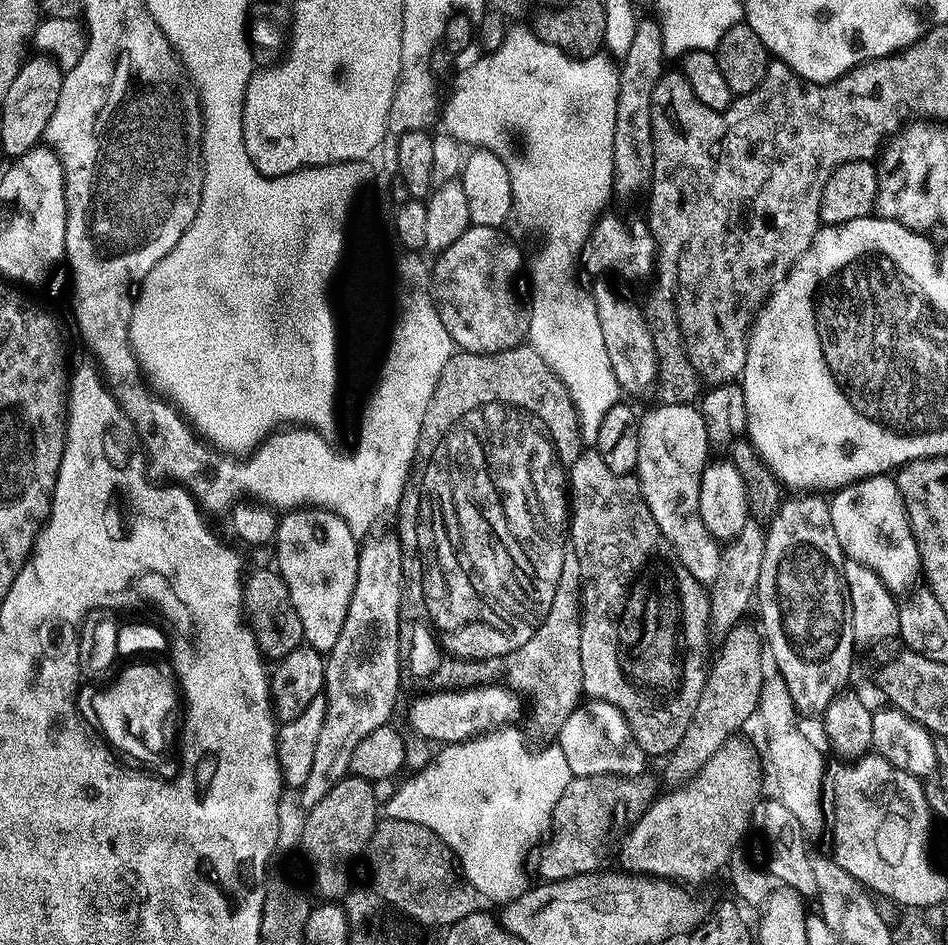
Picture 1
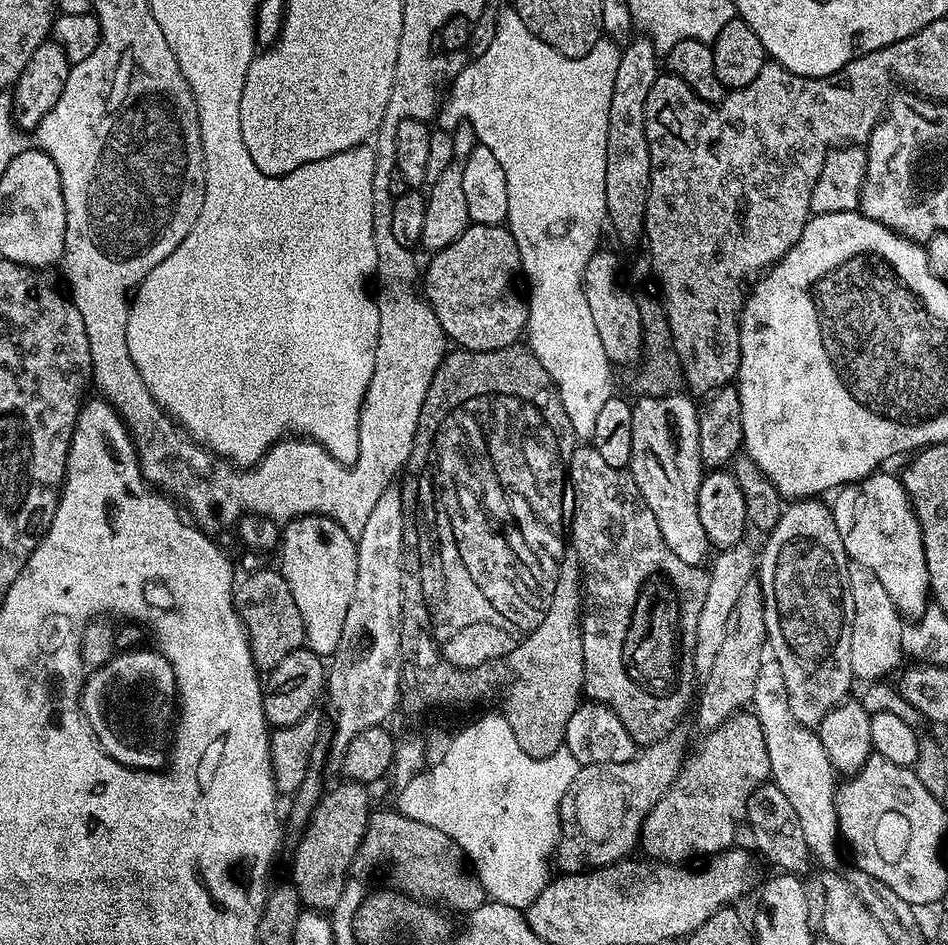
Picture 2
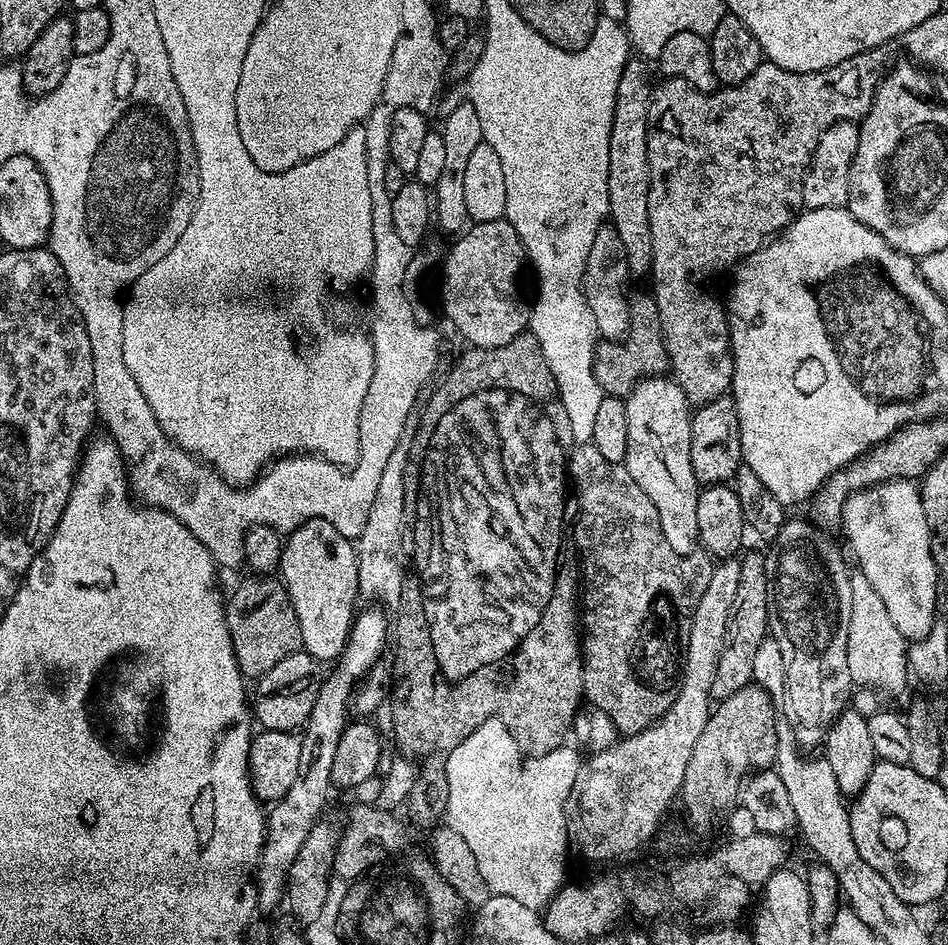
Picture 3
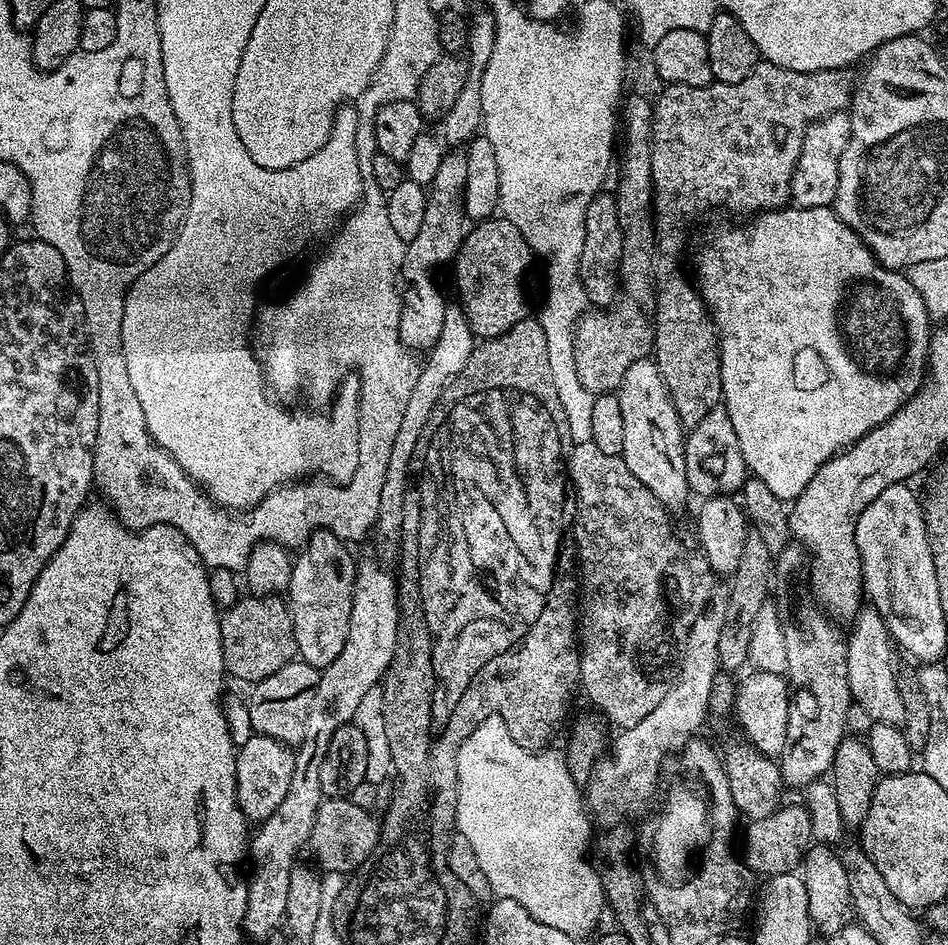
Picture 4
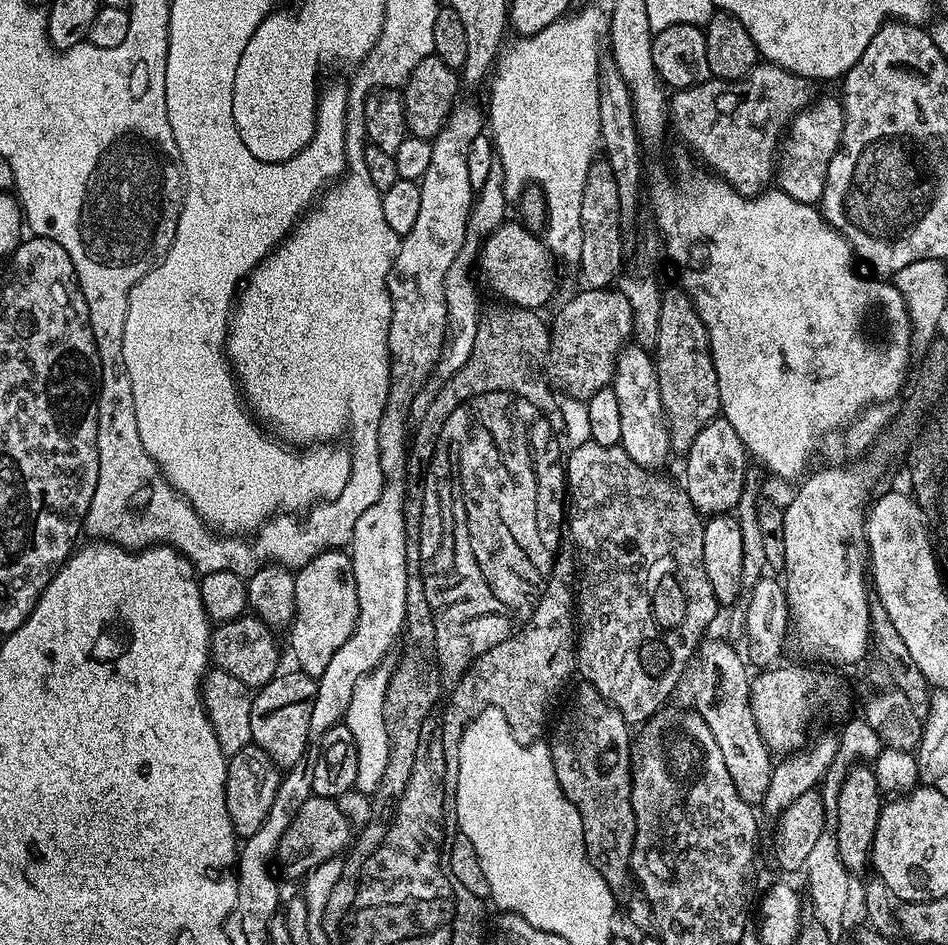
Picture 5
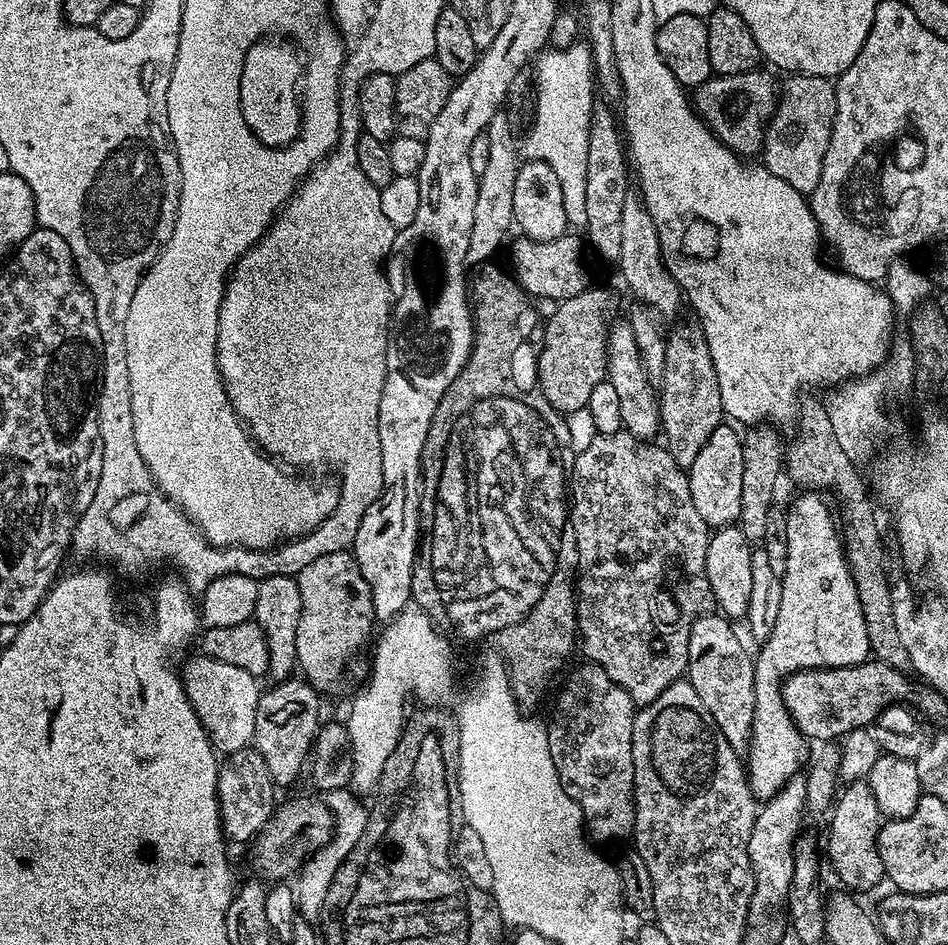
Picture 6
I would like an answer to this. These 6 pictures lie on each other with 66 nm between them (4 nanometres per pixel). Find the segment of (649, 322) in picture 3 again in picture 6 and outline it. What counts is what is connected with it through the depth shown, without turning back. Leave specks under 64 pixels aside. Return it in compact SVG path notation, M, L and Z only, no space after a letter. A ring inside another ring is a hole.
M592 286L580 296L557 303L555 308L556 313L549 320L547 318L543 325L544 346L534 365L534 372L540 379L538 385L540 395L546 398L546 402L550 402L550 406L555 408L557 413L567 414L587 408L594 386L598 386L606 379L610 324L609 321L604 321L604 315L612 308L612 296L606 289Z

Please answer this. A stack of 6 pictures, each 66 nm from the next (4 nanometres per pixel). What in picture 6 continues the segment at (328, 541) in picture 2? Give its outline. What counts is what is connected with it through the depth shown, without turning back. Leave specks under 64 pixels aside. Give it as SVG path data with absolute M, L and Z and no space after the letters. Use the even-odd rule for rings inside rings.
M351 551L323 554L310 565L302 569L295 577L298 586L298 594L302 598L302 608L298 618L296 630L296 663L299 671L310 681L313 688L323 690L328 680L336 680L344 663L359 650L364 644L364 639L372 632L374 617L372 615L372 595L368 590L360 573L360 567L356 565L356 558Z

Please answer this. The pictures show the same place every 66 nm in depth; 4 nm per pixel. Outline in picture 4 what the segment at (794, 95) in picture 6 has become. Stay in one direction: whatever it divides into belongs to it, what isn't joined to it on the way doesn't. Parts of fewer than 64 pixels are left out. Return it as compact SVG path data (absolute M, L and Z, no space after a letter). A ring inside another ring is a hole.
M847 111L832 112L809 123L802 142L802 154L792 175L790 200L795 207L832 208L835 205L838 194L838 166L842 162L846 142L850 142L850 115Z

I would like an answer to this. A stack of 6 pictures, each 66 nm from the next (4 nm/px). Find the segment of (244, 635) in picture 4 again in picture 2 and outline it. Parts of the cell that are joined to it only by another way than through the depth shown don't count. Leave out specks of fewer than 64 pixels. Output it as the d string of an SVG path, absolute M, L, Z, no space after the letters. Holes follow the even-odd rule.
M260 568L252 572L244 581L235 585L232 601L240 624L248 636L248 646L253 662L261 673L267 674L294 650L305 647L302 614L294 603L294 594L279 571Z

